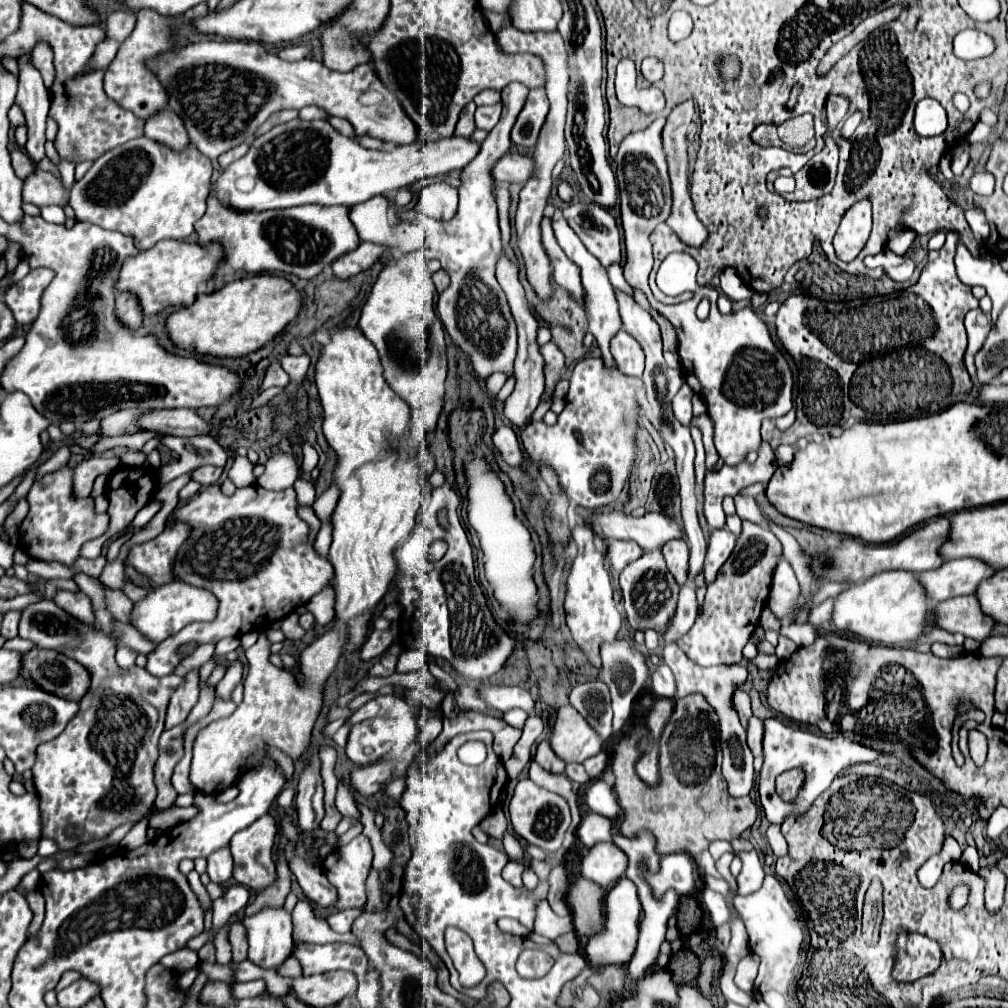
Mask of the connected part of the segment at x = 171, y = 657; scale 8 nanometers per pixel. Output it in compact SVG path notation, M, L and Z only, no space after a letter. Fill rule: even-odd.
M253 483L249 487L237 489L231 497L225 497L219 485L209 485L199 495L195 495L185 505L181 505L175 513L171 513L167 519L169 525L179 521L191 525L191 533L173 559L173 575L177 581L183 581L187 585L201 587L213 593L219 601L219 607L217 607L217 617L213 621L191 623L191 627L185 627L183 631L179 631L165 643L159 643L149 653L147 671L155 677L171 675L175 671L175 667L183 661L183 655L179 653L181 645L217 643L223 637L241 637L243 633L249 633L255 629L259 631L263 629L263 621L267 623L281 621L291 611L305 605L313 595L325 589L329 579L333 577L331 563L325 557L321 557L315 551L313 543L309 541L309 525L303 519L299 519L299 515L295 513L293 487L283 491L267 491L259 487L257 483Z

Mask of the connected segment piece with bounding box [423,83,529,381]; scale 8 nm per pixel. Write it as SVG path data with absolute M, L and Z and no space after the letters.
M519 83L507 85L501 91L503 113L495 129L481 143L477 157L461 171L463 185L459 187L459 209L451 221L425 223L423 251L429 259L439 259L449 273L451 285L439 295L437 313L453 343L469 357L471 369L479 381L487 381L493 373L513 377L513 361L517 353L517 327L509 311L503 289L495 279L495 265L501 257L501 231L497 225L497 203L491 193L491 165L511 147L511 125L527 101L529 89Z

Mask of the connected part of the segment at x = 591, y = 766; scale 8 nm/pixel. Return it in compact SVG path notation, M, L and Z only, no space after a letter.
M601 751L601 753L593 755L593 757L589 757L587 761L583 761L583 767L585 767L585 771L587 771L587 775L591 779L597 779L601 775L601 771L605 769L605 763L607 763L607 755Z

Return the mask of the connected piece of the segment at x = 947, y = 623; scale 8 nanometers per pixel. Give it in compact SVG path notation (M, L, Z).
M975 595L953 597L937 603L931 619L939 629L945 629L949 633L961 633L963 637L971 637L977 641L985 641L995 625L979 609L979 601L975 601Z

